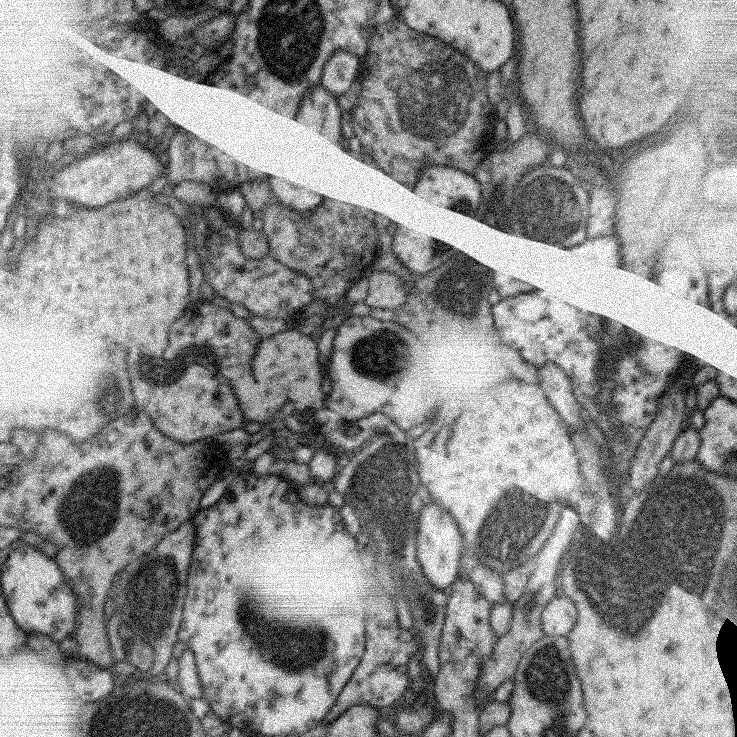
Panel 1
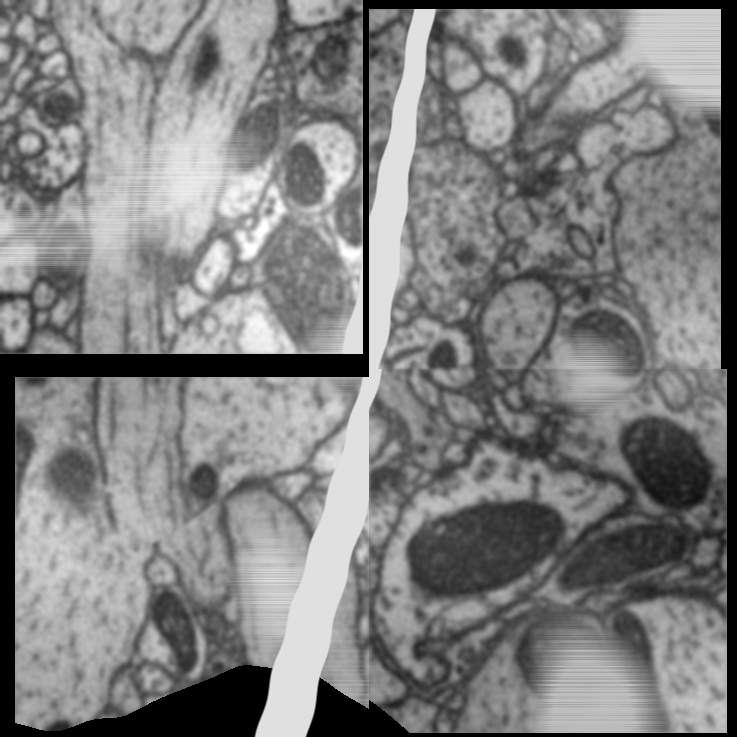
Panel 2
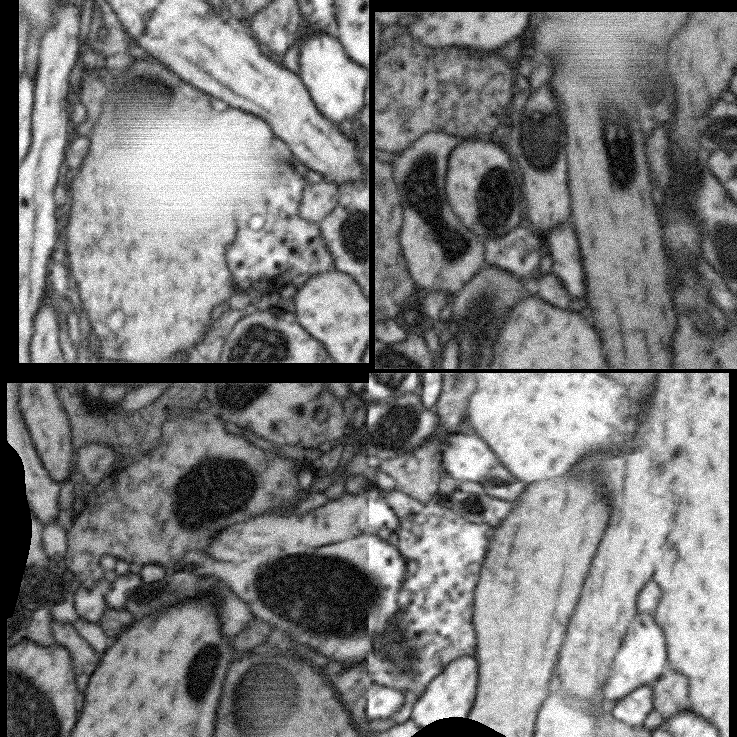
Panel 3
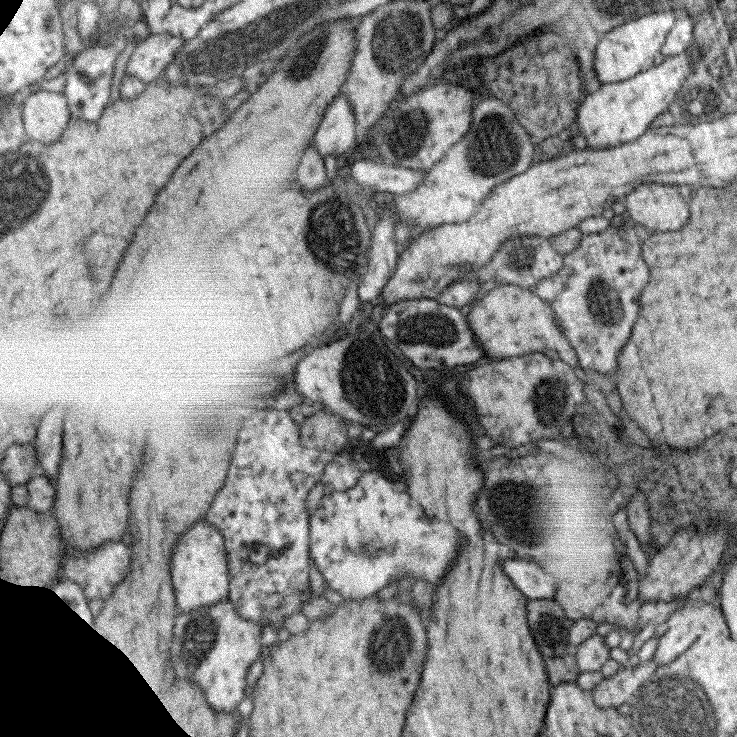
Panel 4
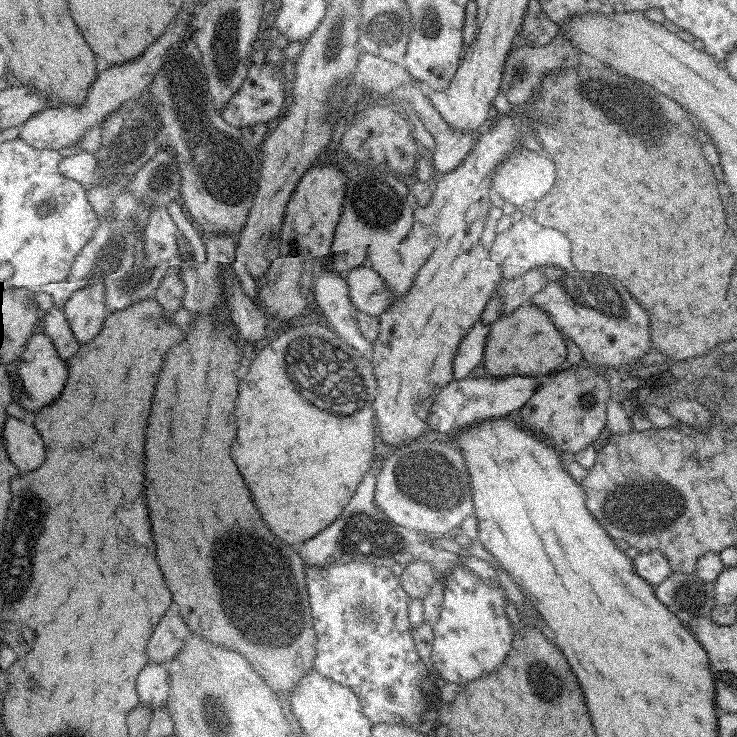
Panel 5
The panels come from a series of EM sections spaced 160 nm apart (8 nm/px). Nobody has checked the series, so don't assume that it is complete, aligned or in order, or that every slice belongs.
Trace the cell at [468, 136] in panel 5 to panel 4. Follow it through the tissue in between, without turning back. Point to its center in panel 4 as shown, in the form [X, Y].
[586, 45]

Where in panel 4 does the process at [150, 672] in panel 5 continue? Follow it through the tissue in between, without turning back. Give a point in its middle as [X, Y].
[49, 447]

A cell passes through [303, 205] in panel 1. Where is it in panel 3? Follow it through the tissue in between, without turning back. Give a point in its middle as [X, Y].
[337, 85]

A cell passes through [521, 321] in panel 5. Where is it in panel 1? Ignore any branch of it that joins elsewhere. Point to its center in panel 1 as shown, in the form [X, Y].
[286, 368]

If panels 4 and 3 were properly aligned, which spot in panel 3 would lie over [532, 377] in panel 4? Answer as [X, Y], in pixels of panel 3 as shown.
[282, 340]

